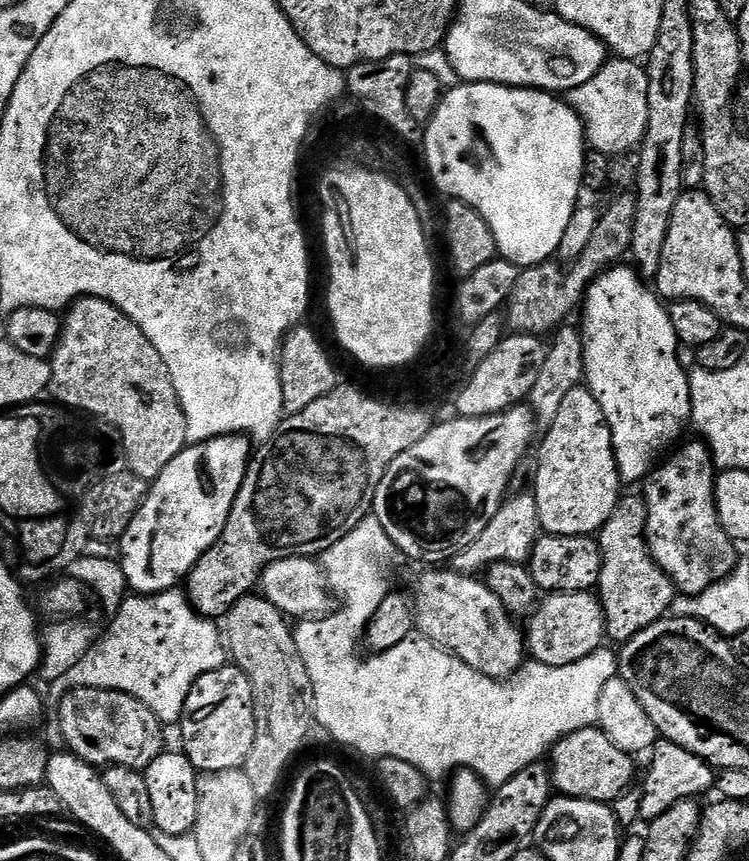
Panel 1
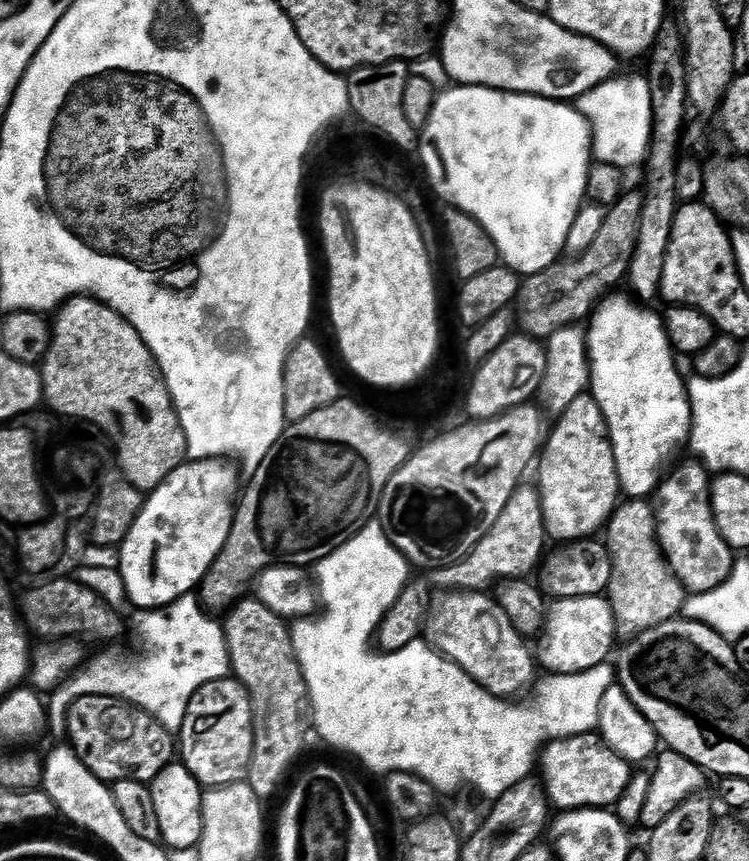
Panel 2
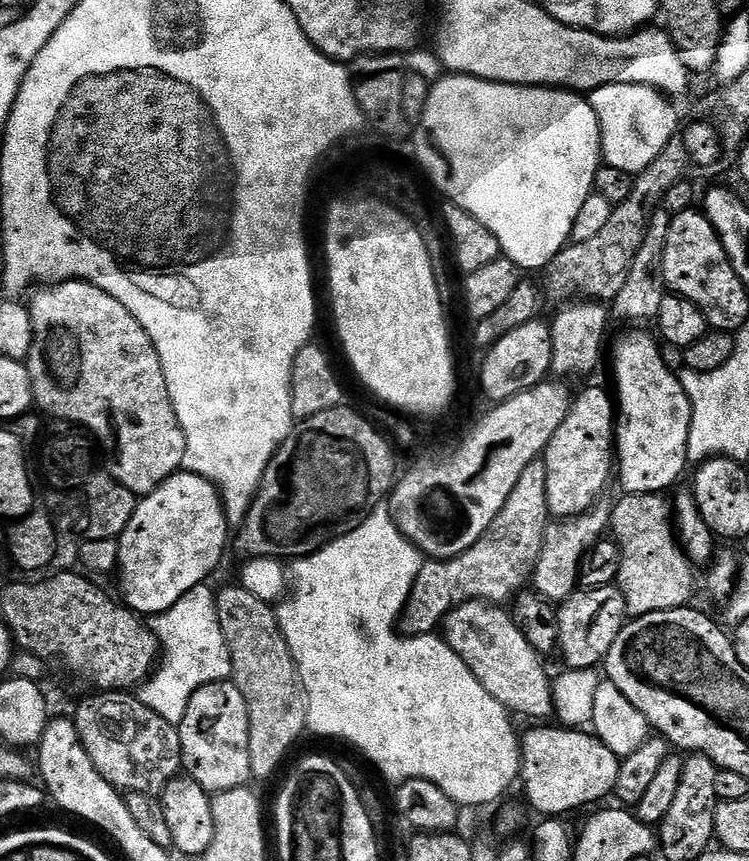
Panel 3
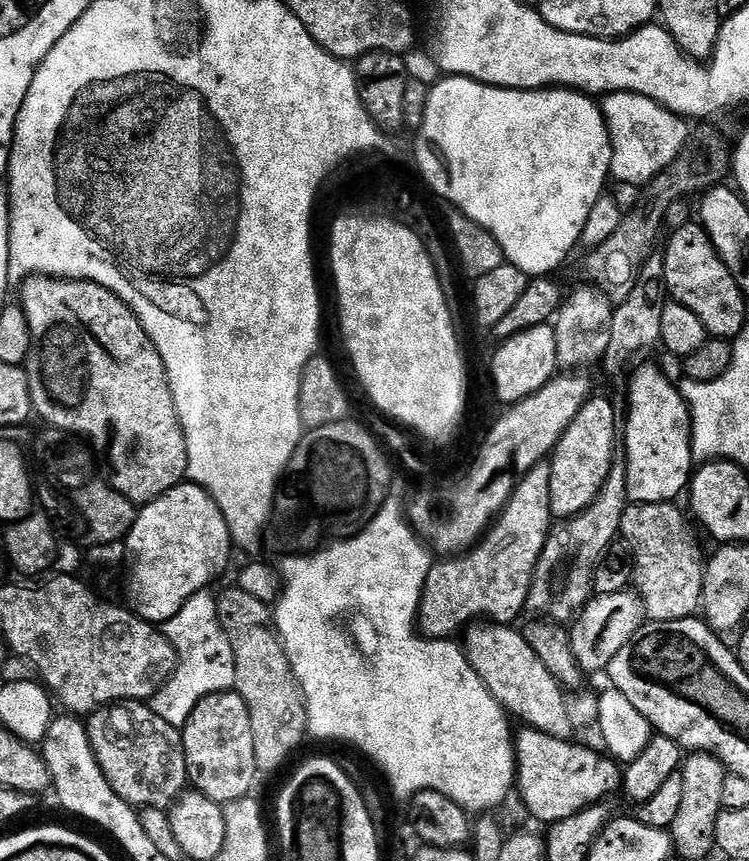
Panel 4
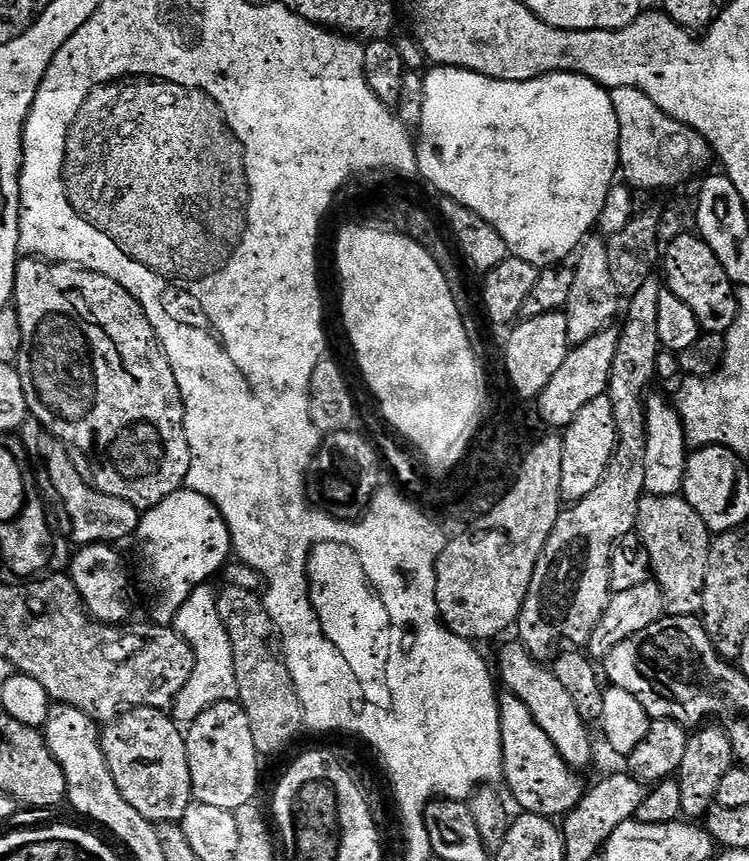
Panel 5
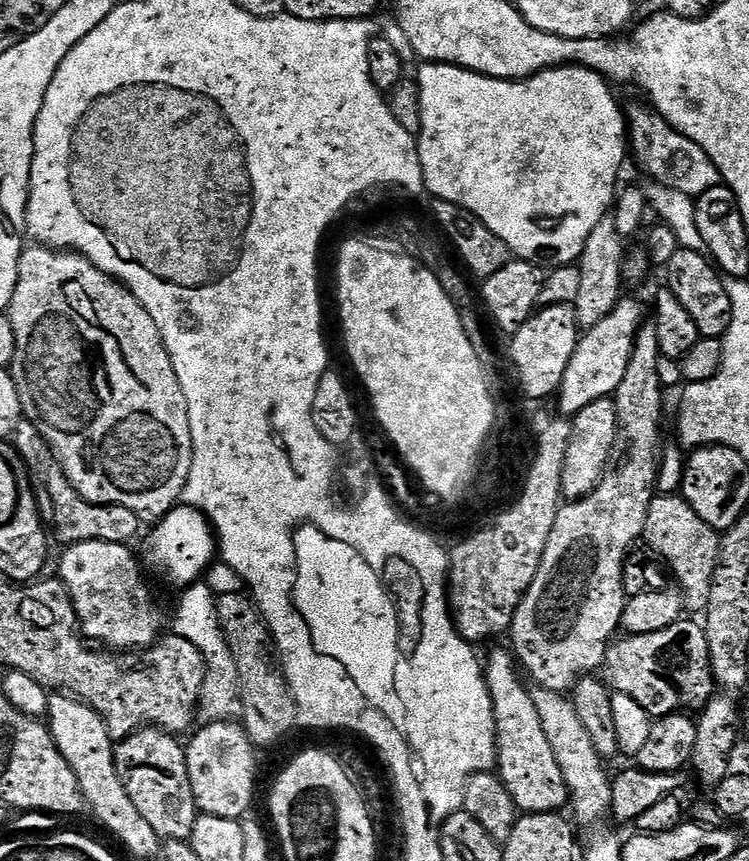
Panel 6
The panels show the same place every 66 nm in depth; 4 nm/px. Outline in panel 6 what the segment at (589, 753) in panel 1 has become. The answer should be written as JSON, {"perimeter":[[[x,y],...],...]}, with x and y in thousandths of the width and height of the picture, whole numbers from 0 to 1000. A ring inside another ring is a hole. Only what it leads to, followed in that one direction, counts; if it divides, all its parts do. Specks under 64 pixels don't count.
{"perimeter":[[[677,751],[673,753],[660,754],[645,772],[662,840],[665,900],[696,944],[748,943],[752,934],[754,937],[760,933],[758,914],[745,885],[740,885],[740,871],[734,871],[734,862],[729,862],[709,803],[704,798],[700,800],[701,791],[689,786],[692,768]]]}

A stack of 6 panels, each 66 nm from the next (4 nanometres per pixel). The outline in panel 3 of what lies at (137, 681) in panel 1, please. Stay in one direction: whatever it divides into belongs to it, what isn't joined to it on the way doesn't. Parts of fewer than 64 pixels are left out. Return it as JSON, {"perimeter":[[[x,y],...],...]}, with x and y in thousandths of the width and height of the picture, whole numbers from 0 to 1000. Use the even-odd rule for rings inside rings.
{"perimeter":[[[276,677],[264,679],[238,700],[227,704],[227,708],[202,717],[200,720],[203,735],[214,744],[216,770],[206,783],[186,796],[184,812],[223,841],[239,843],[254,811],[266,799],[292,790],[304,790],[310,784],[307,750],[296,736],[296,727],[288,712],[288,693],[284,684],[278,682]]]}

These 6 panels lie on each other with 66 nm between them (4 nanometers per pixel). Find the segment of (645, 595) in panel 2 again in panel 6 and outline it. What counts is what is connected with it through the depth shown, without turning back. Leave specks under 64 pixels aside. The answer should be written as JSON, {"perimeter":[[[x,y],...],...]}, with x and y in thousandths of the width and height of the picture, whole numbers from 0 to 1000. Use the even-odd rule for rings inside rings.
{"perimeter":[[[877,574],[870,577],[868,592],[862,597],[858,626],[864,635],[884,652],[892,654],[895,663],[903,668],[901,682],[913,695],[915,707],[920,712],[939,712],[948,699],[948,681],[956,661],[956,649],[961,647],[961,623],[957,614],[937,606],[932,597],[917,585],[908,574]]]}

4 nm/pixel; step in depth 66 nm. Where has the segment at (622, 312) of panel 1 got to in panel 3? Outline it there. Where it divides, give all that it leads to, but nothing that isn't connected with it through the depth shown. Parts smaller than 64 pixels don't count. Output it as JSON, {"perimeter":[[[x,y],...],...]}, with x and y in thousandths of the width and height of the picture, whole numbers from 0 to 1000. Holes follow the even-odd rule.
{"perimeter":[[[860,383],[840,386],[844,387],[830,391],[817,409],[817,432],[822,436],[820,465],[825,470],[820,498],[820,530],[825,535],[825,557],[828,553],[828,562],[837,575],[874,576],[891,573],[891,567],[901,568],[913,542],[920,542],[919,510],[924,494],[924,468],[919,466],[916,453],[908,447],[908,437],[892,429],[892,423],[881,410],[883,401],[877,391],[864,390]]]}

